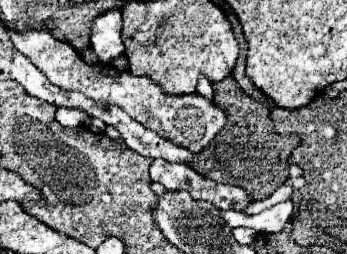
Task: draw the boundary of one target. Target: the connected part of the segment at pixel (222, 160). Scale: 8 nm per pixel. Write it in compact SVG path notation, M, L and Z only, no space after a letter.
M233 76L225 78L225 82L215 84L215 104L223 106L227 112L225 128L211 140L211 144L199 152L187 166L191 166L201 176L233 184L247 190L251 200L263 200L275 192L289 174L289 156L301 144L299 136L277 136L273 132L273 122L269 118L269 108L261 102L249 98Z

